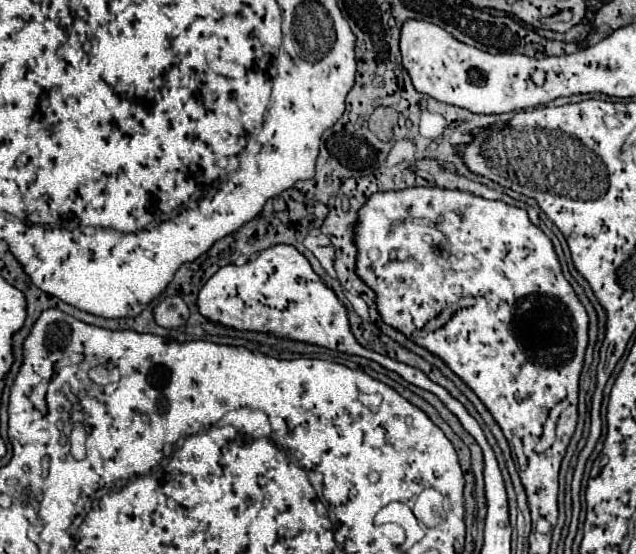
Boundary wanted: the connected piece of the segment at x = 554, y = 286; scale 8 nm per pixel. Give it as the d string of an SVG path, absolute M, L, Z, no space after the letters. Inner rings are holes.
M407 187L403 191L375 193L359 209L359 223L355 223L353 231L357 247L355 273L375 291L375 305L383 323L403 333L415 345L427 349L431 355L439 357L455 375L459 375L491 411L505 437L521 437L527 455L527 481L521 483L527 493L531 517L535 523L539 517L543 517L555 525L559 515L557 479L561 459L577 423L579 375L589 343L589 317L573 287L561 273L551 239L531 223L527 211L521 207L507 205L503 201L489 201L459 189L441 187ZM427 207L435 207L435 217L427 217ZM453 209L459 209L465 219L459 221L459 217L453 215ZM427 241L433 241L431 245L437 249L429 249ZM427 263L433 263L433 267L439 271L427 273ZM463 297L471 297L475 303L455 311L447 325L429 333L427 337L411 337L415 331L415 311L419 311L419 327L425 327L431 319L439 317L441 311L459 303ZM559 403L563 403L565 409L557 417L555 443L547 451L539 453L537 443L543 435L543 425L549 419L551 409Z

